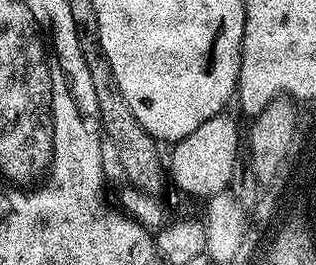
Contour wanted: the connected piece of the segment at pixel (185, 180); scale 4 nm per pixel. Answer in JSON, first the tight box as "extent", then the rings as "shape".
{"extent":[169,111,241,199],"shape":[[[224,111],[213,115],[213,119],[205,119],[197,131],[189,131],[185,139],[174,142],[171,149],[171,169],[169,165],[169,177],[175,180],[175,185],[183,193],[188,193],[191,197],[203,197],[209,199],[221,191],[225,191],[235,180],[235,164],[241,161],[241,129],[239,125],[230,117],[230,112]]]}

